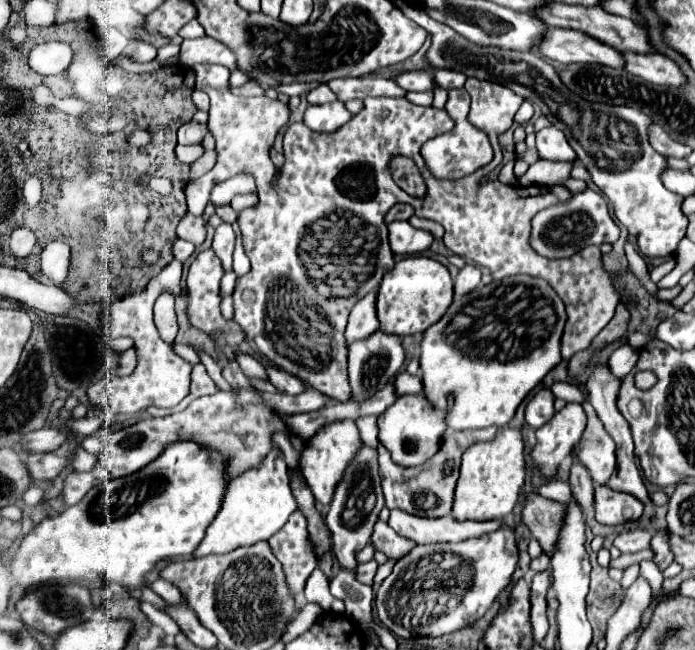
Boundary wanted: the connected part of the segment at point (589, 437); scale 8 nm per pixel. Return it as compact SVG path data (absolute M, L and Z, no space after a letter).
M587 402L585 412L589 414L587 430L583 432L581 442L577 444L577 454L581 462L589 468L589 474L595 484L605 484L617 466L615 444L611 436L603 430L603 424L595 416L593 406Z

